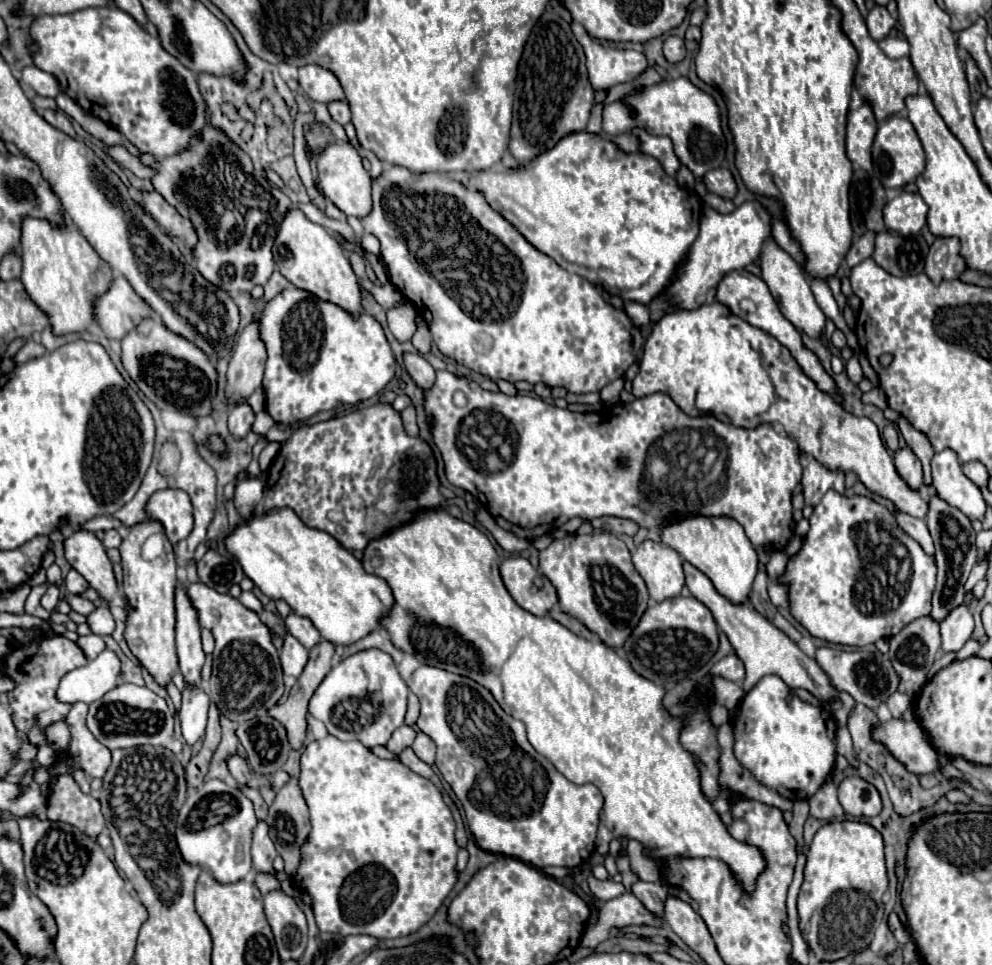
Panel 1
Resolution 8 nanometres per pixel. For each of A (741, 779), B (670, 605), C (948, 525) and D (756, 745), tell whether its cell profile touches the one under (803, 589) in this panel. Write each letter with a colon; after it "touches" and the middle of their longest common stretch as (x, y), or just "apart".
A: apart
B: apart
C: touches (935, 584)
D: apart

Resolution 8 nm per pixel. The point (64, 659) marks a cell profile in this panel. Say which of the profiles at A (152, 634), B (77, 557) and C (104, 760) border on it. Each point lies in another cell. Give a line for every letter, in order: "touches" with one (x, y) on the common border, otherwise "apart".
A: apart
B: apart
C: touches (68, 713)

